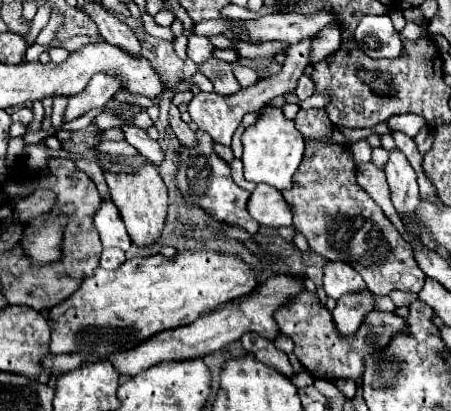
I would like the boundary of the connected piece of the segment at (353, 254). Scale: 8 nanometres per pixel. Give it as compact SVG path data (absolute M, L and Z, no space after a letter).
M346 144L326 146L312 160L304 158L294 176L294 186L282 196L292 210L294 228L306 236L310 248L326 260L350 264L374 296L386 296L390 290L422 290L426 276L414 260L410 242L400 236L380 206L356 184L356 168Z

